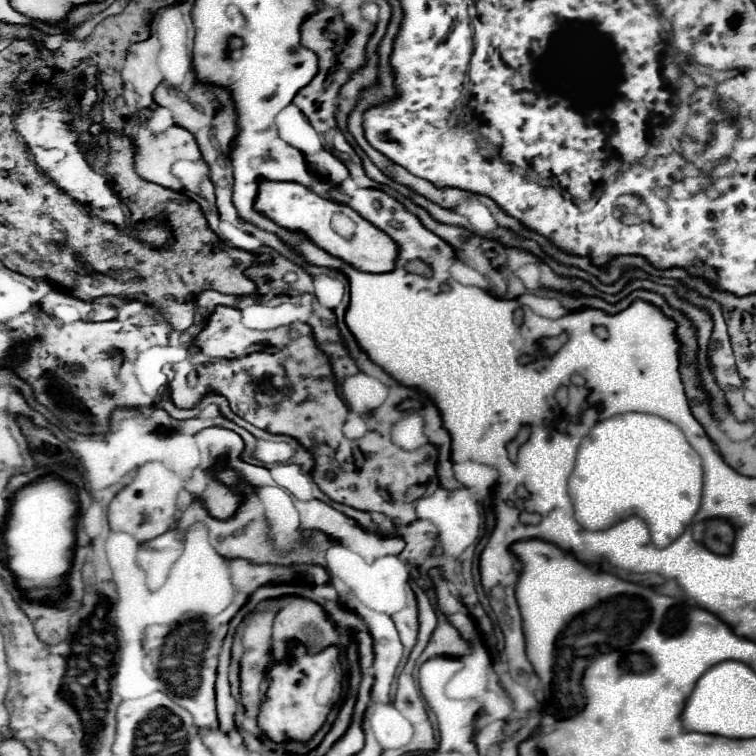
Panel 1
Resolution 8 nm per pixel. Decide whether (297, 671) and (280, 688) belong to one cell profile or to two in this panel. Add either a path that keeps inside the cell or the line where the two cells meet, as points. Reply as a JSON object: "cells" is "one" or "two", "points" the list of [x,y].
{"cells":"one","points":[[285,680]]}

